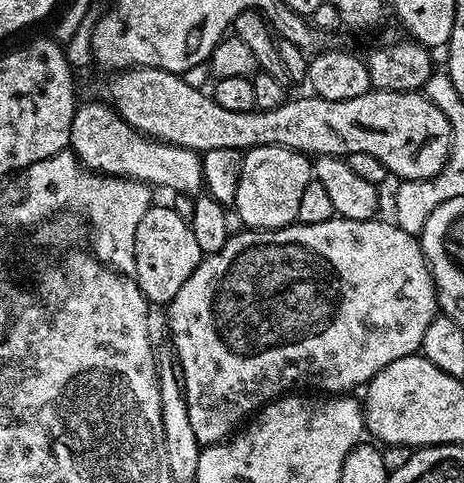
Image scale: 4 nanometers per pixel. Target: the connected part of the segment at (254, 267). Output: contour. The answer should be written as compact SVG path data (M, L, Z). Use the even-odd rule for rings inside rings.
M335 216L324 223L307 225L286 225L283 229L247 229L242 233L231 232L230 238L220 247L220 251L208 253L188 275L188 280L176 291L166 313L166 325L170 328L172 352L178 358L182 368L182 386L188 403L188 420L192 422L192 431L199 445L214 445L217 441L227 440L245 422L267 402L277 401L283 395L290 395L298 389L319 389L322 395L350 395L361 390L388 363L396 359L413 357L424 343L424 331L428 323L439 316L438 293L434 289L434 280L430 274L430 265L422 250L421 240L415 234L404 231L393 220L353 221L347 217Z

